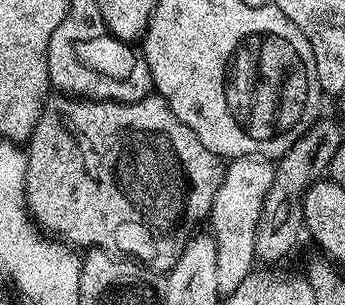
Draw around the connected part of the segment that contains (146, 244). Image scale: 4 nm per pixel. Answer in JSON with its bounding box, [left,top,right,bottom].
[26,93,226,273]

